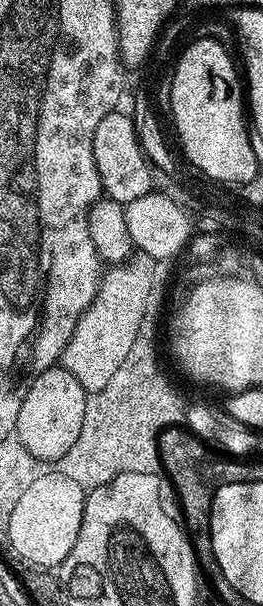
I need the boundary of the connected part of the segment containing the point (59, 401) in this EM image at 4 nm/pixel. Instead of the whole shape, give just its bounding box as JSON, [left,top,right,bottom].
[16,367,88,462]

